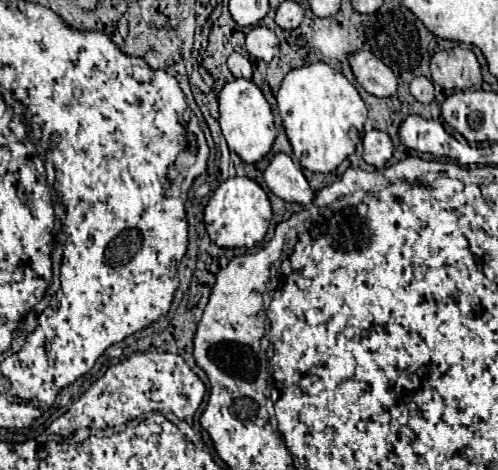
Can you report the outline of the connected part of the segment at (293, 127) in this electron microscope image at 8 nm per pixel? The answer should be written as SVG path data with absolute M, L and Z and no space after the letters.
M326 63L296 67L284 77L276 101L294 155L304 169L330 173L354 153L368 111L356 87L340 71Z

